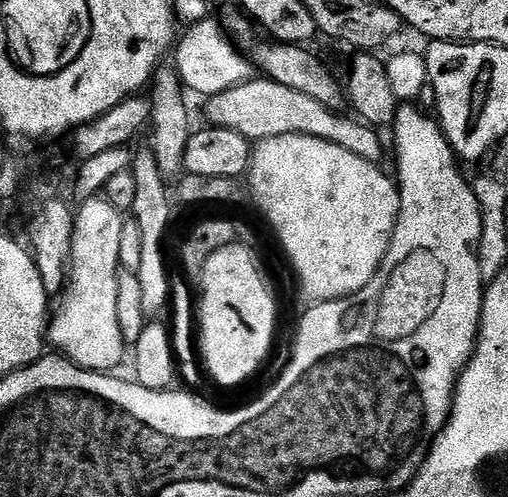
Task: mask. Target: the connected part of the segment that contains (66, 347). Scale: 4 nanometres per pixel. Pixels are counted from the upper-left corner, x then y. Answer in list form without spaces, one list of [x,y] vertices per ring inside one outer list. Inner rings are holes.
[[[106,196],[85,198],[78,203],[75,210],[75,227],[71,241],[71,264],[65,291],[61,296],[63,303],[59,311],[49,318],[49,342],[56,346],[58,353],[66,357],[68,362],[74,362],[82,370],[96,372],[114,371],[114,366],[123,362],[123,353],[128,353],[129,347],[123,343],[120,325],[117,324],[117,280],[121,263],[119,257],[123,254],[123,218],[124,215]]]

